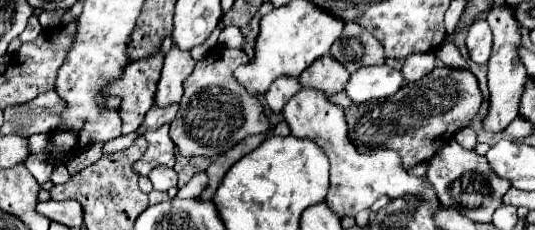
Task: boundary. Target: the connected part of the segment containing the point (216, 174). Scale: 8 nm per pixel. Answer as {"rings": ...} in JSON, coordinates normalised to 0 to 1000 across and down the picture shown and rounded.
{"rings":[[[473,587],[473,596],[458,604],[454,622],[443,622],[443,630],[439,630],[436,648],[428,648],[424,665],[409,674],[409,683],[383,735],[387,770],[391,770],[391,796],[387,796],[387,813],[379,822],[379,839],[376,839],[372,857],[364,857],[364,865],[368,865],[368,874],[391,874],[391,865],[402,848],[402,830],[406,830],[409,796],[417,787],[421,752],[428,743],[428,726],[432,726],[436,709],[443,709],[454,674],[462,674],[462,665],[469,665],[477,639],[484,639],[495,596],[499,596],[499,587]]]}

